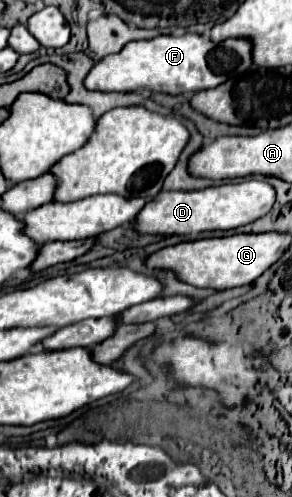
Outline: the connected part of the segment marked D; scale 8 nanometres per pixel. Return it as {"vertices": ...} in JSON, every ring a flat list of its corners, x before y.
{"vertices":[[244,180,238,184,224,184,192,192,160,192,156,200,148,202,136,218,136,230,140,234,164,234,164,236,188,236,206,230,232,230,250,224,274,206,274,186,264,180]]}

